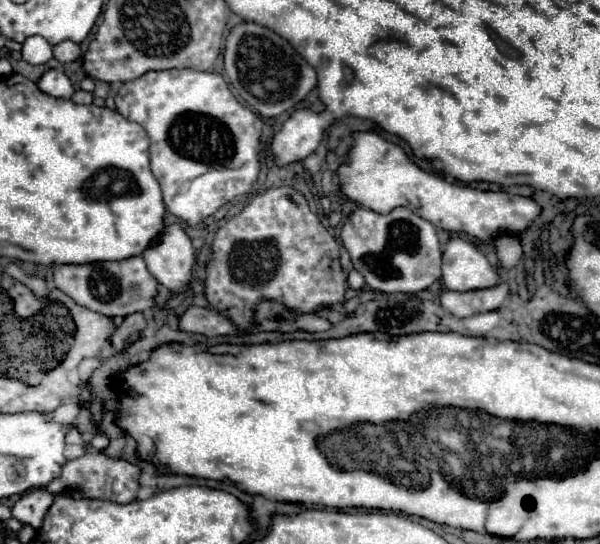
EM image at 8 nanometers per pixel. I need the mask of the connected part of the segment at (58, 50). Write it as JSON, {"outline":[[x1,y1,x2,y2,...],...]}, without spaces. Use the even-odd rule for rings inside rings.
{"outline":[[61,41,57,45,53,45,53,55,57,61,67,63,67,61,75,61,81,57,81,47,73,41]]}

